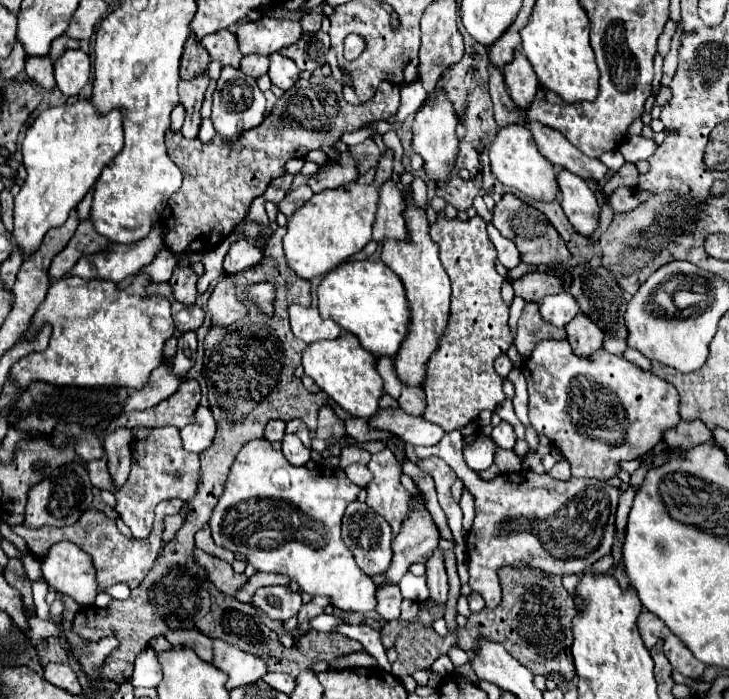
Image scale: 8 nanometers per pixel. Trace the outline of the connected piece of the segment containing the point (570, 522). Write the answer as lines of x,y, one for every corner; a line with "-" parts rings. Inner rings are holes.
460,429
445,433
438,444
430,447
417,446
415,453
420,459
426,457
440,457
444,459
458,479
464,483
464,489
470,491
476,499
476,519
474,525
468,533
468,571
470,571
470,589
478,591
486,607
494,609
500,603
500,583
496,577
496,569
502,565
532,565
542,569
544,573
554,573
554,575
568,575
568,573
584,573
596,563
600,557
608,555
616,537
616,505
620,497
620,489
608,485
608,481
592,481
592,479
578,479
572,477
568,481
560,481
550,477
548,473
534,473
534,471
524,471
524,473
500,473
492,481
484,481
476,471
472,471
463,457
463,441

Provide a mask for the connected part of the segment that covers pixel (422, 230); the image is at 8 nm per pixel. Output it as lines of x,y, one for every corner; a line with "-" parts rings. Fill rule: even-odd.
410,185
402,191
404,197
404,211
402,217
408,227
408,239
396,241
386,239
382,243
382,261
402,279
406,289
406,299
410,307
410,327
404,343
400,345
394,365
398,371
398,377
408,385
420,385
426,373
426,361
432,355
432,351
438,347
438,339
446,327
448,321
448,305
450,305
450,281
448,275
438,259
440,247
430,237
430,223
426,217
426,211
418,207
412,199

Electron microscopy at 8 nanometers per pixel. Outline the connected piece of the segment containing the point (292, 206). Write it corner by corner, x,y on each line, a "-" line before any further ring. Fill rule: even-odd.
300,185
300,187
292,189
292,191
278,203
278,209
280,209
286,217
290,217
290,215
292,215
298,207
302,207
312,195
314,195
314,193
312,193
312,189
308,189
308,185

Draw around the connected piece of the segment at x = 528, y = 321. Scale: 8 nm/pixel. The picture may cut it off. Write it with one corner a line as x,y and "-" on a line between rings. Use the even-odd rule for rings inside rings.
526,303
522,317
518,319
518,333
514,339
514,345
518,353
528,359
534,345
542,339
566,339
566,329
556,329
554,325
548,325
540,317
540,305
538,303

